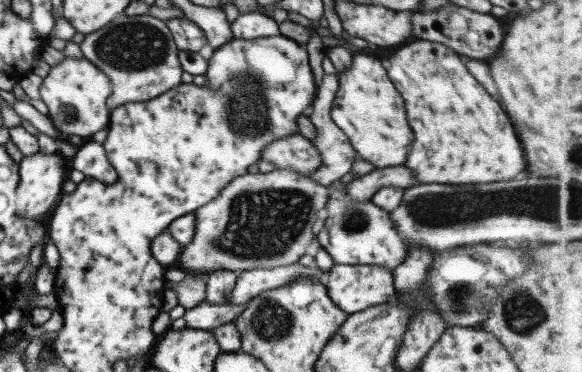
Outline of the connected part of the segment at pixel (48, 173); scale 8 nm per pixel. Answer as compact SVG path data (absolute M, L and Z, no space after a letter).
M36 152L32 156L23 157L20 161L20 181L16 189L16 216L30 218L30 220L40 219L42 214L46 214L56 200L60 198L63 191L64 180L64 163L62 154L42 154Z

